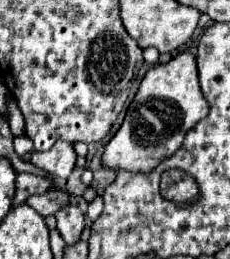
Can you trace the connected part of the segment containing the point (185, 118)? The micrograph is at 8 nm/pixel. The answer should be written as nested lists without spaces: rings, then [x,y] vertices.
[[[180,52],[168,64],[156,64],[146,72],[120,130],[104,146],[102,166],[114,172],[152,172],[182,146],[186,132],[206,114],[208,102],[200,90],[196,58]]]

